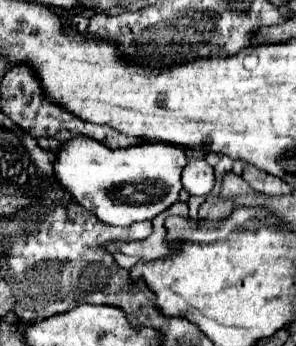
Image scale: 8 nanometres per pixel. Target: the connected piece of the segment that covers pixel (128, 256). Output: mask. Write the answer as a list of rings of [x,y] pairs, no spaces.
[[[177,201],[166,211],[159,214],[156,219],[152,219],[154,231],[144,241],[126,241],[126,243],[124,241],[112,241],[112,243],[106,243],[106,249],[112,253],[116,265],[120,265],[122,269],[130,269],[138,261],[152,261],[152,259],[166,257],[168,245],[164,241],[164,237],[166,237],[164,221],[166,217],[171,215],[190,217],[187,203]]]

